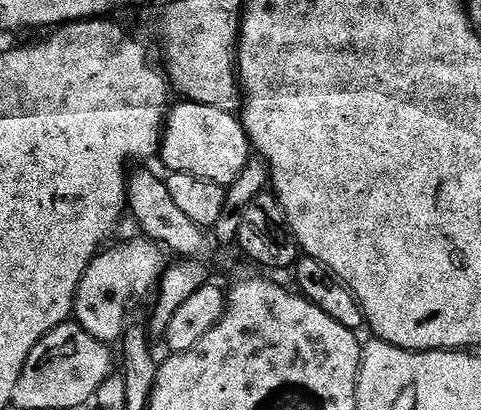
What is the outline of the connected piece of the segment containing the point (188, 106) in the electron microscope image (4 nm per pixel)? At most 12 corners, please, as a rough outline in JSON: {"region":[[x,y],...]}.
{"region":[[183,100],[158,155],[227,189],[253,149],[236,113]]}

